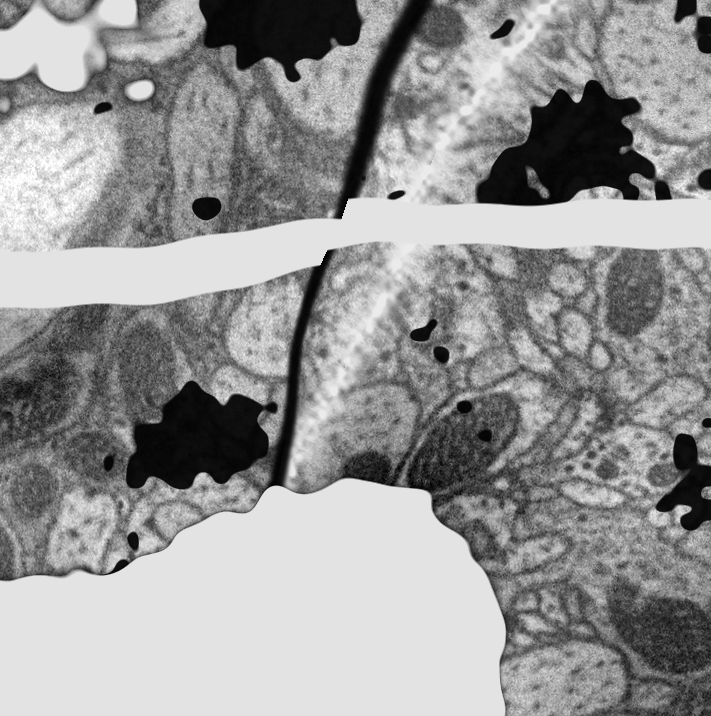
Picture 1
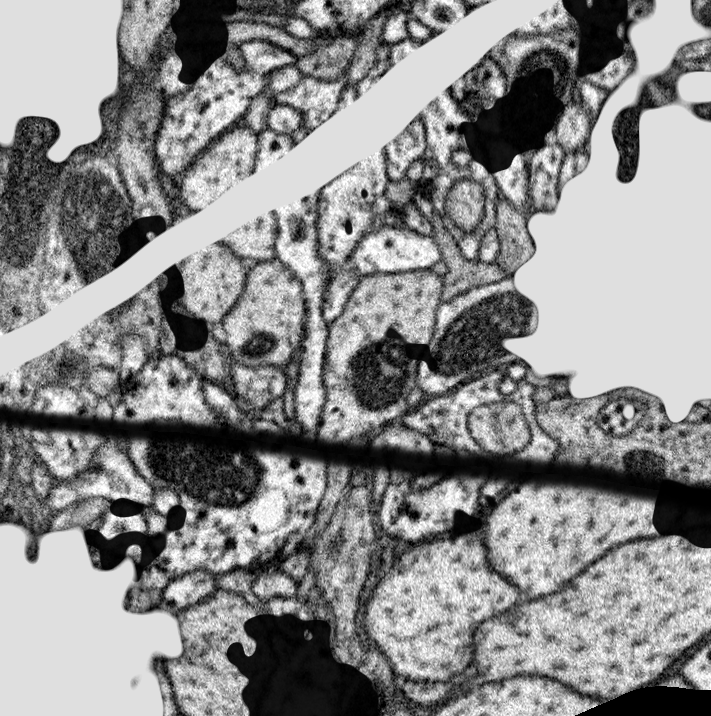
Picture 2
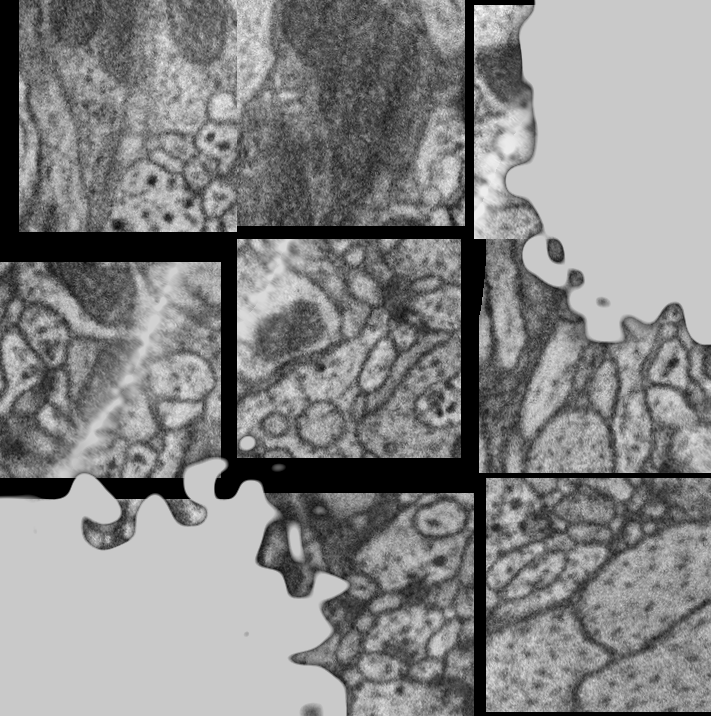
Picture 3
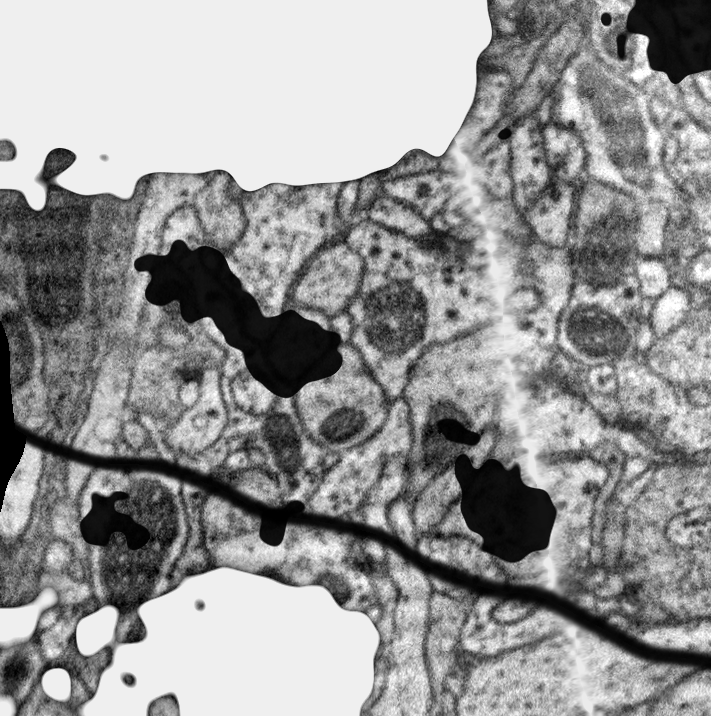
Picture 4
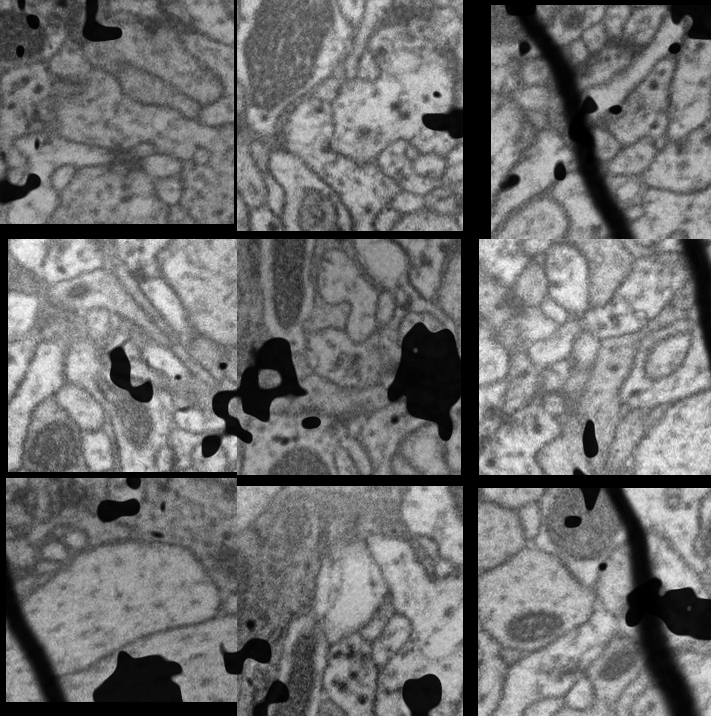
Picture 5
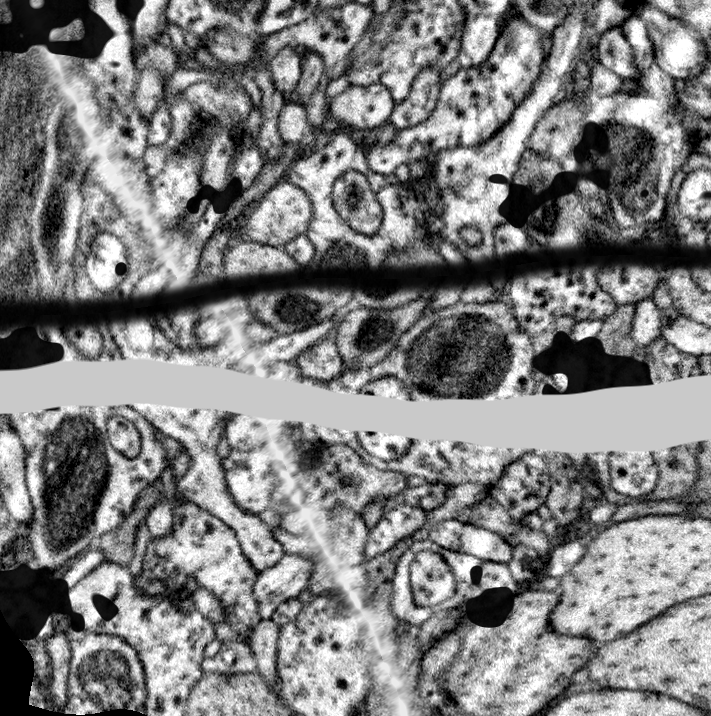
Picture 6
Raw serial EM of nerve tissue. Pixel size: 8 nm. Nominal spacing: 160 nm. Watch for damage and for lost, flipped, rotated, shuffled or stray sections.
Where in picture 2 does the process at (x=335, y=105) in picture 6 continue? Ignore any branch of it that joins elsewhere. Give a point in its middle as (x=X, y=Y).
(x=444, y=127)

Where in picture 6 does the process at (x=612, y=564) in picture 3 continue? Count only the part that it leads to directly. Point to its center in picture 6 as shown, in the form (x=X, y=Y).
(x=634, y=570)

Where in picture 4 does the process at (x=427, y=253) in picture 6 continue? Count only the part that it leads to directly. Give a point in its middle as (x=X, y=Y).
(x=452, y=387)

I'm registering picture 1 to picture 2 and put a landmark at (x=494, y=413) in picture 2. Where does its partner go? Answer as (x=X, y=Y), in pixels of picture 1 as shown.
(x=475, y=524)

